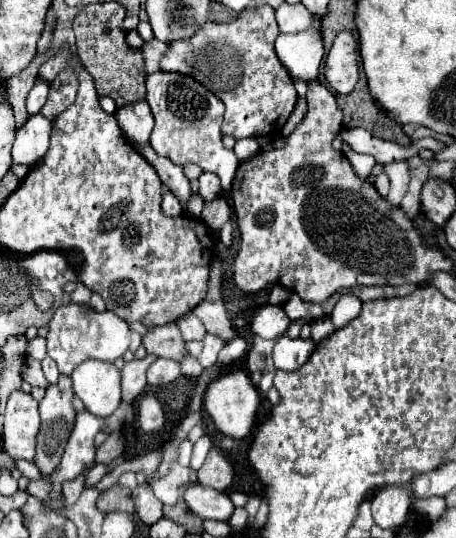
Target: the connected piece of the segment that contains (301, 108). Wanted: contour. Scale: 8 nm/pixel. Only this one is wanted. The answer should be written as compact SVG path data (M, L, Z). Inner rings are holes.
M299 97L297 99L297 105L295 105L295 109L293 109L293 113L291 113L291 117L287 119L287 123L285 123L285 127L281 129L281 135L291 135L293 133L293 129L303 121L303 117L305 117L305 113L307 113L307 101L303 99L303 97Z

